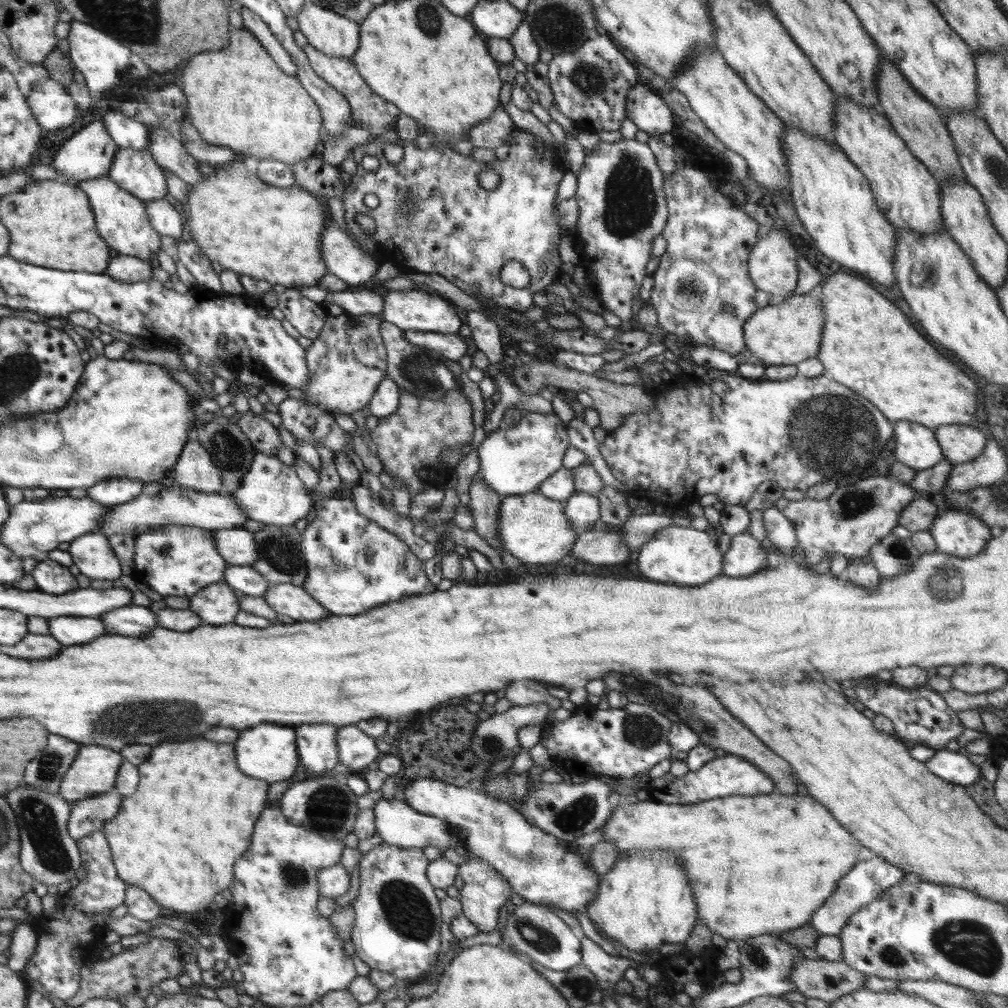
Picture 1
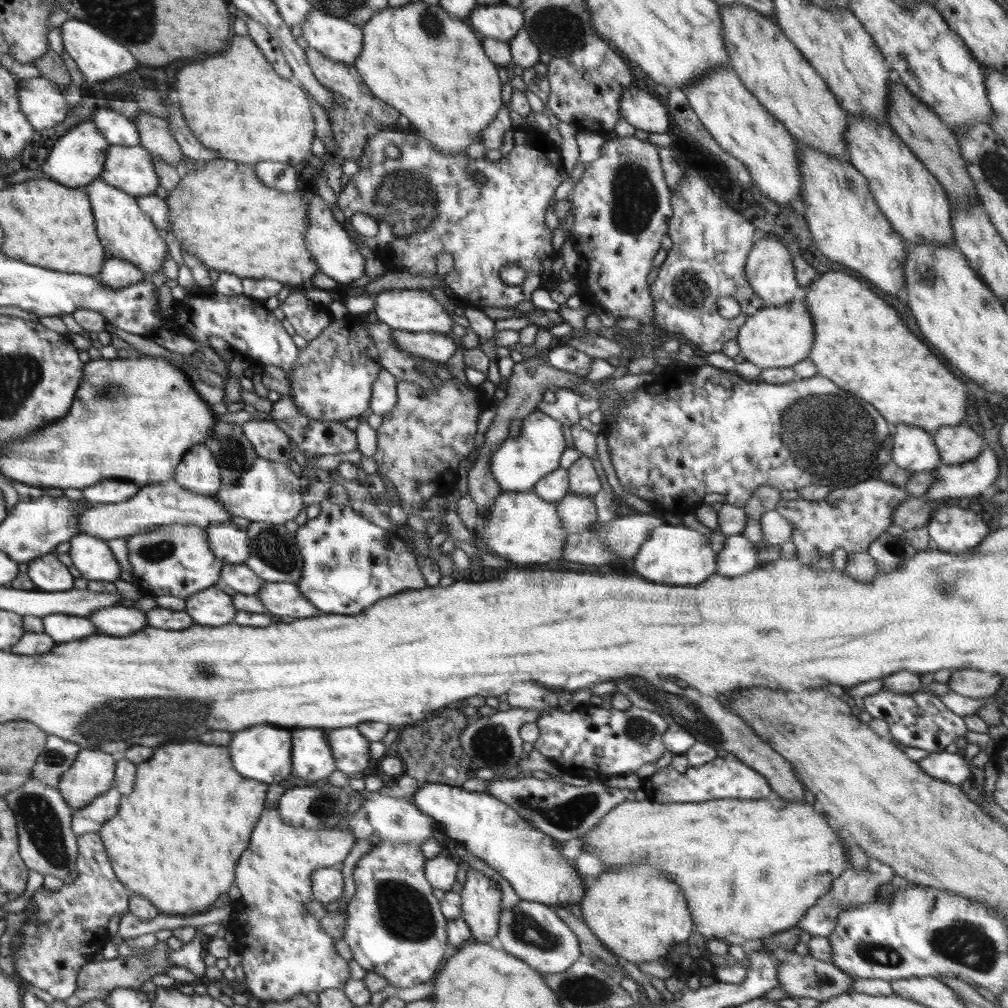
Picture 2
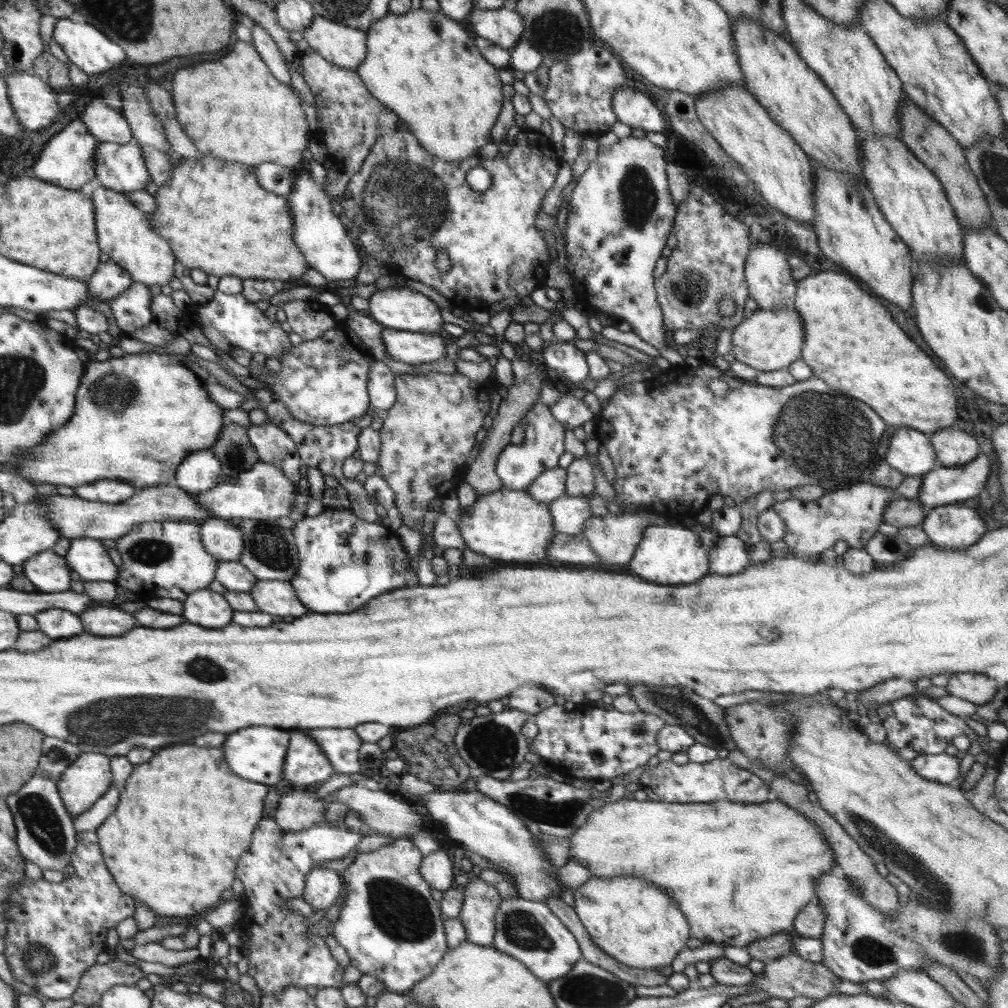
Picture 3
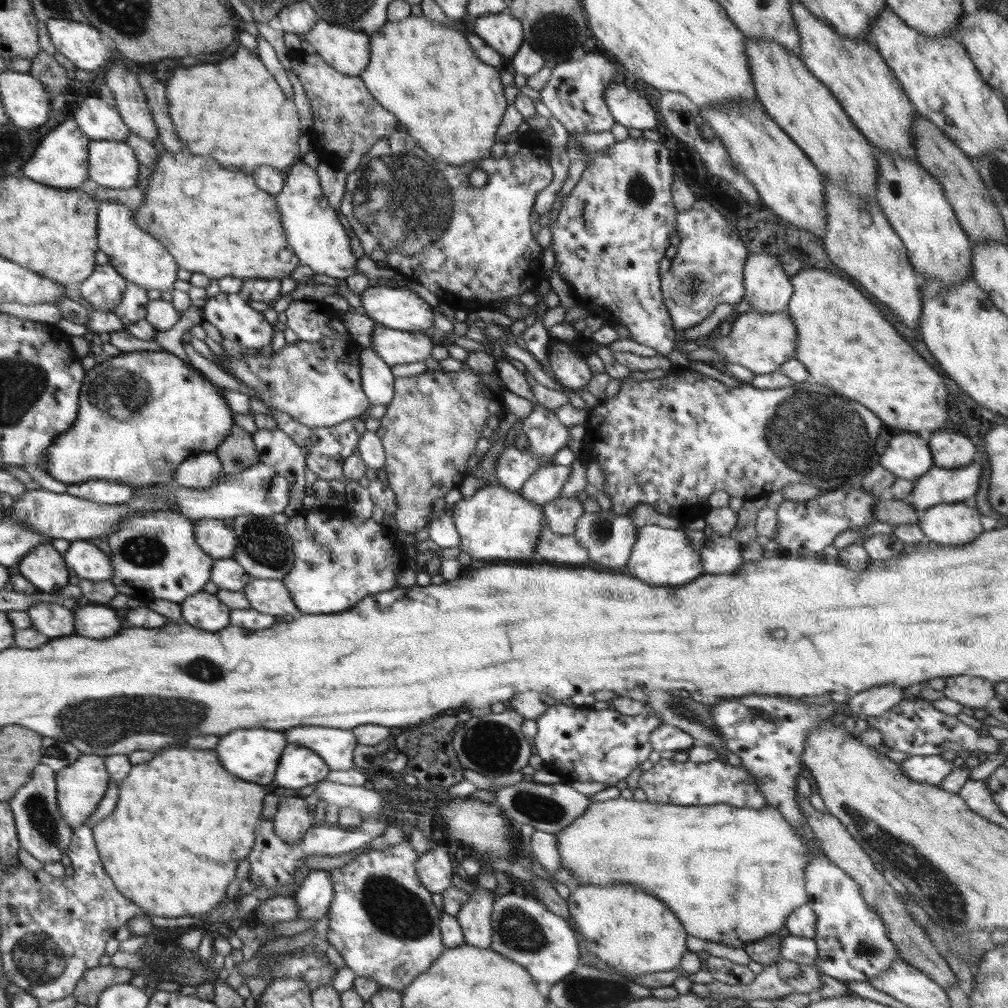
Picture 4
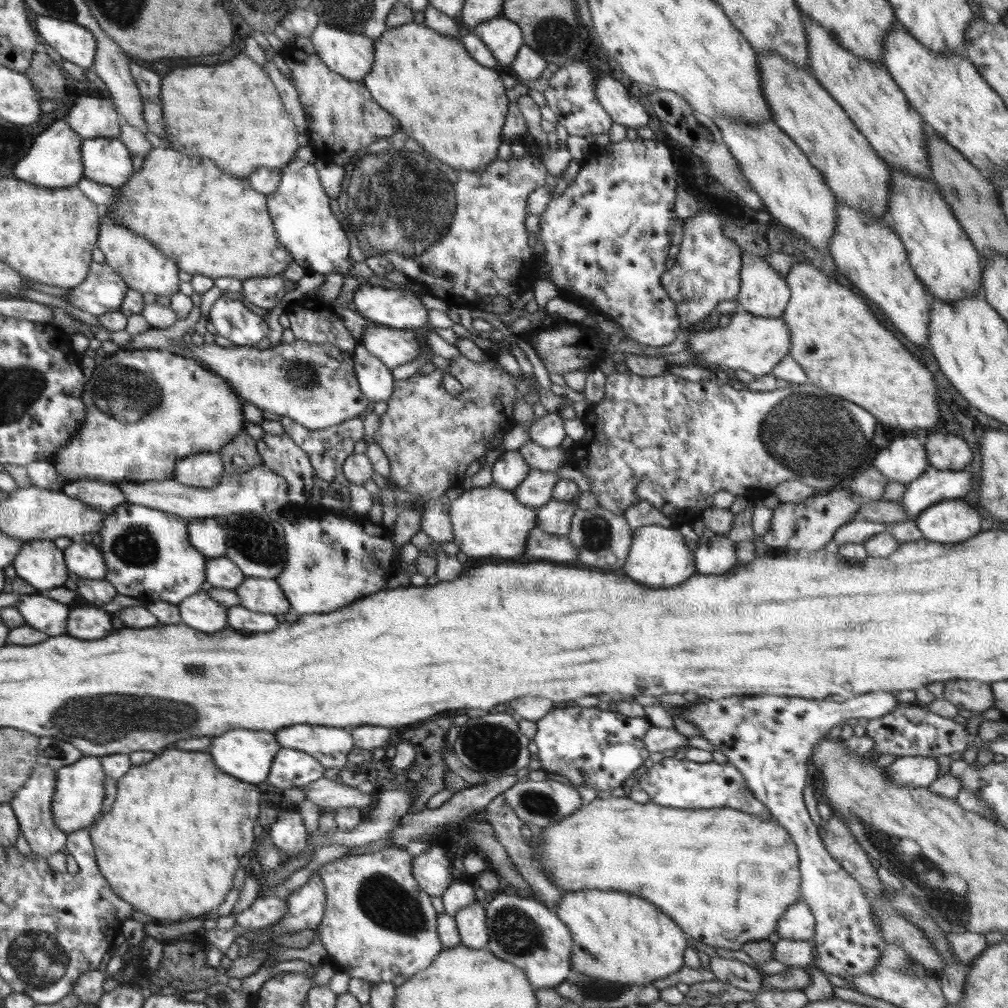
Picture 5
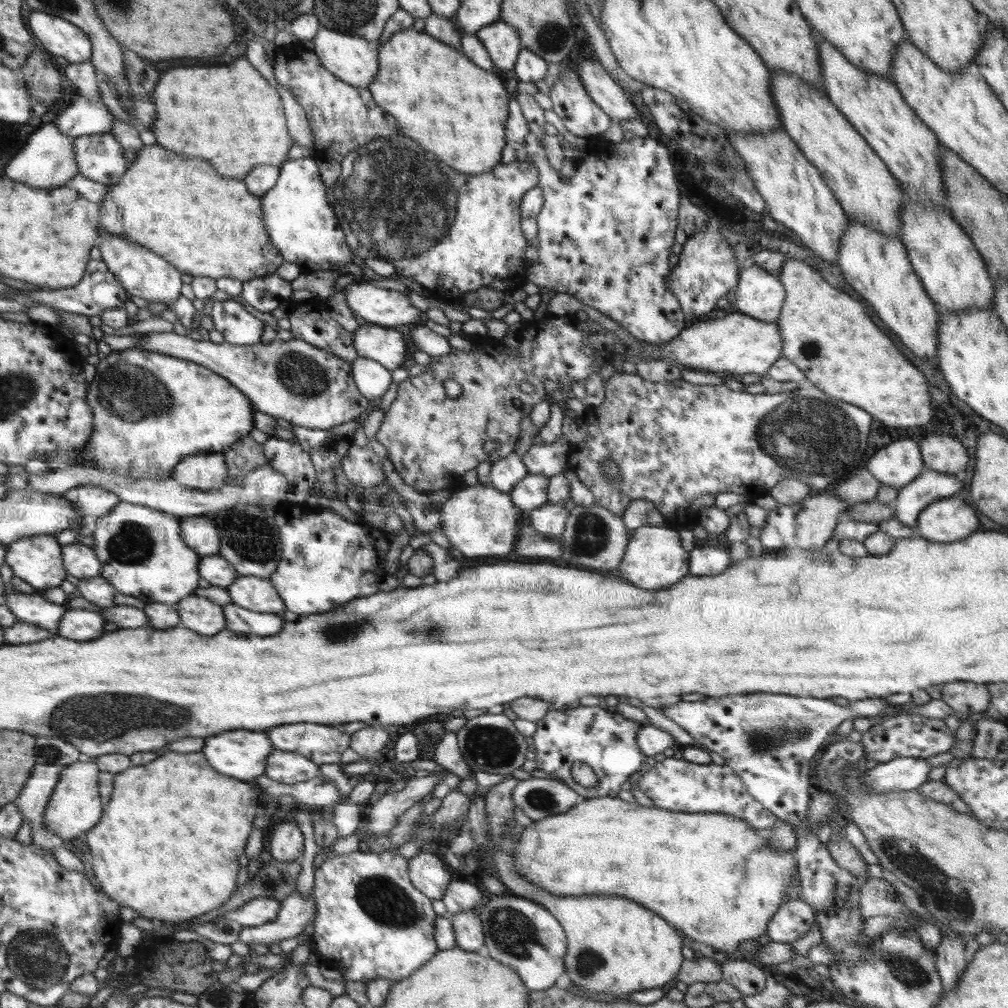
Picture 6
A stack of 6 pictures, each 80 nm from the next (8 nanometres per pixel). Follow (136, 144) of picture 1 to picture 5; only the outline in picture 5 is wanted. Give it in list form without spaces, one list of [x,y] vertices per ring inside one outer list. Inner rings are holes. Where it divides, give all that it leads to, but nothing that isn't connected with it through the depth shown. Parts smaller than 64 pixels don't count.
[[[94,96],[80,98],[68,112],[66,116],[68,124],[72,124],[72,128],[76,128],[76,132],[80,132],[80,136],[84,138],[115,138],[120,136],[120,125],[122,117],[116,110],[115,104],[108,98],[100,100]]]

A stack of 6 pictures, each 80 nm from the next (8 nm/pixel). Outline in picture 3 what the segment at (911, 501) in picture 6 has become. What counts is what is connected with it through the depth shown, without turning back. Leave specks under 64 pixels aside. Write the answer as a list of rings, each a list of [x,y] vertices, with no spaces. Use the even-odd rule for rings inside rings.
[[[977,456],[972,462],[954,467],[937,465],[924,475],[917,499],[929,510],[979,496],[992,472],[988,456]]]

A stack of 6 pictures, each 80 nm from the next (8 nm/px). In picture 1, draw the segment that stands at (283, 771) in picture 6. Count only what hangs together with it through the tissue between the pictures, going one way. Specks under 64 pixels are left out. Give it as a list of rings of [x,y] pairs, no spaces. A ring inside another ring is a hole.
[[[302,724],[294,727],[297,735],[297,744],[302,768],[311,774],[312,777],[324,775],[332,770],[339,762],[339,750],[336,750],[338,743],[339,724]]]

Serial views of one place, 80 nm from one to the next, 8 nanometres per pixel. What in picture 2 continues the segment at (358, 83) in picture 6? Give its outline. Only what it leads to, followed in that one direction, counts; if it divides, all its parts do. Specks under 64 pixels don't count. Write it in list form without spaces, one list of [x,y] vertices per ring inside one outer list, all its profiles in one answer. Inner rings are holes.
[[[312,7],[301,28],[302,38],[308,42],[308,46],[330,60],[354,65],[363,52],[363,29],[326,11]]]

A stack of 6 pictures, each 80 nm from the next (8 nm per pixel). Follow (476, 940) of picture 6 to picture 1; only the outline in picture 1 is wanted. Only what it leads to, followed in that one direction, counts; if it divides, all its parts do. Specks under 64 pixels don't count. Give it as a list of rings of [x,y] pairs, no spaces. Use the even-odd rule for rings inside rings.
[[[472,855],[469,861],[459,865],[459,876],[464,881],[464,888],[459,891],[462,914],[474,921],[479,932],[494,932],[498,920],[498,910],[514,893],[508,881],[492,868],[484,859]]]

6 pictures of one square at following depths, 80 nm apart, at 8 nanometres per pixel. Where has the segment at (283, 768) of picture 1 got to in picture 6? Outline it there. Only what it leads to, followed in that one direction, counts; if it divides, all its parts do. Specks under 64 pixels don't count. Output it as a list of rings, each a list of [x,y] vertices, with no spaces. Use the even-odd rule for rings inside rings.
[[[239,727],[236,732],[222,732],[220,736],[208,738],[201,752],[204,752],[211,767],[216,768],[216,772],[224,772],[226,776],[252,782],[264,775],[267,758],[274,750],[274,744],[266,732]]]

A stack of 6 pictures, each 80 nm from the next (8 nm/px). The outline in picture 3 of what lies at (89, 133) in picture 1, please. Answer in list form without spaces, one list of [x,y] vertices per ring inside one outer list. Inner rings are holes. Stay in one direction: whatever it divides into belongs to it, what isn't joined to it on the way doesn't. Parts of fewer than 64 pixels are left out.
[[[72,120],[56,136],[48,140],[46,148],[32,165],[34,177],[74,190],[79,190],[83,184],[95,178],[98,164],[96,152],[100,145],[96,147],[96,140],[86,132],[84,126],[80,120]]]

